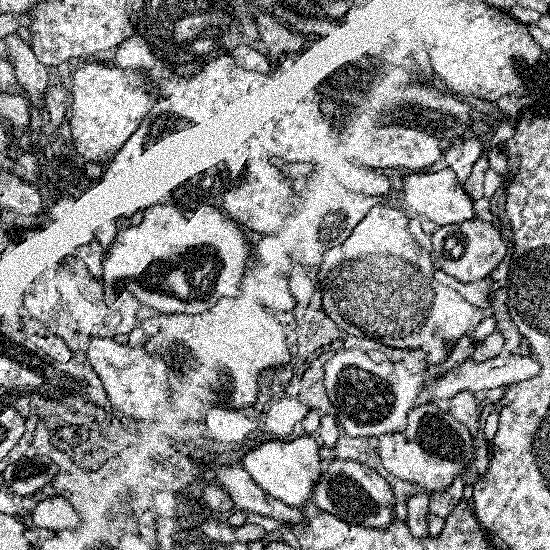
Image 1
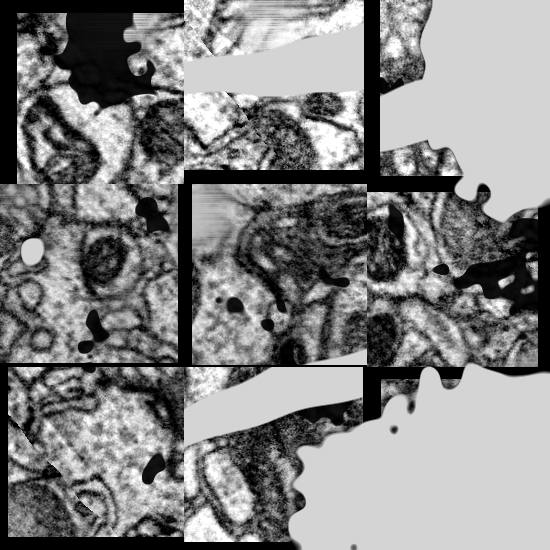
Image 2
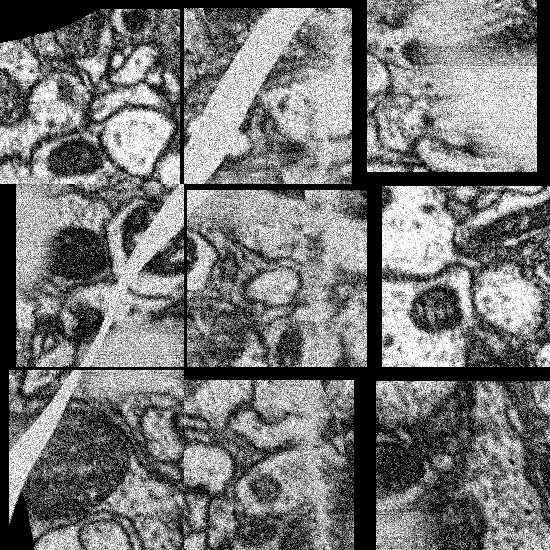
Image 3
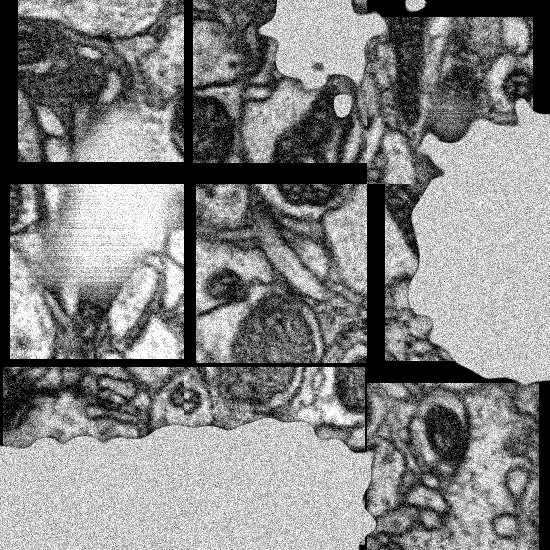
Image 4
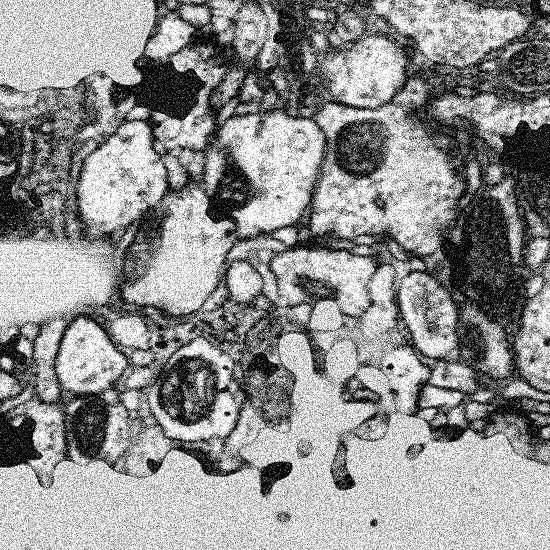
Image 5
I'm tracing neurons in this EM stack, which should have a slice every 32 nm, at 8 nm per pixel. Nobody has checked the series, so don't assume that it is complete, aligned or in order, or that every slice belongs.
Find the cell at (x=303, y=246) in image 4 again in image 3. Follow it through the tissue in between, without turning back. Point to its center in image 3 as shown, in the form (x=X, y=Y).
(x=278, y=286)

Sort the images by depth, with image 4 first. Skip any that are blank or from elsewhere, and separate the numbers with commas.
4, 2, 1, 5, 3

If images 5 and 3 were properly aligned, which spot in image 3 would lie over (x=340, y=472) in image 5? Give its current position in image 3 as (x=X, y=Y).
(x=118, y=416)

